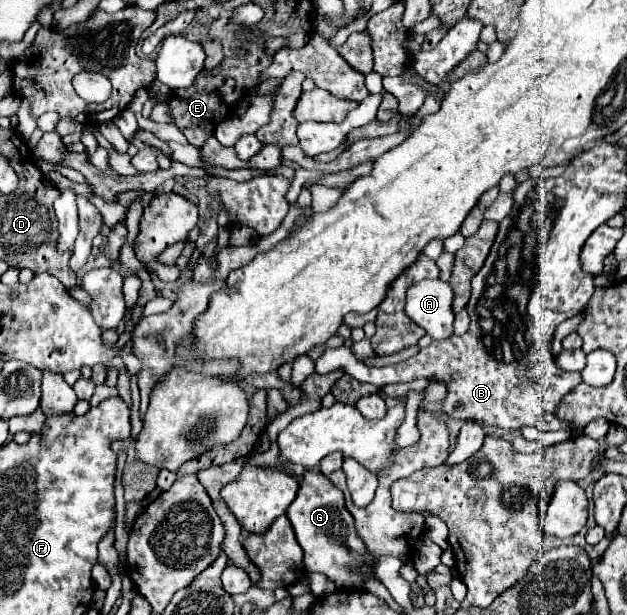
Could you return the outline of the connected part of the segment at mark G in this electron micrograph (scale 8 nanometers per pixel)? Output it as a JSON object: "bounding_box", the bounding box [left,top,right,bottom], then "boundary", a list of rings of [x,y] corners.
{"bounding_box":[287,470,367,588],"boundary":[[[305,470],[299,482],[299,492],[287,510],[287,518],[293,524],[297,542],[305,552],[305,568],[309,572],[321,572],[335,580],[337,588],[363,588],[367,576],[351,574],[349,564],[365,562],[365,548],[359,540],[353,516],[345,508],[345,498],[339,488],[335,488],[329,478],[317,470]]]}

